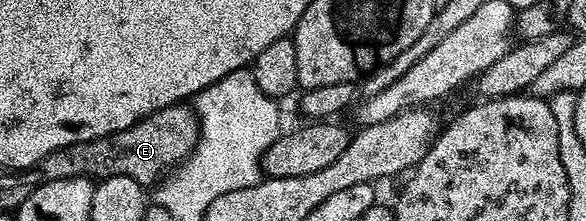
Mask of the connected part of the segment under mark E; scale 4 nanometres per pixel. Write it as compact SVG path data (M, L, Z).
M187 102L171 104L167 108L149 114L144 120L137 121L133 126L129 126L117 134L109 134L89 142L74 144L49 154L38 165L37 171L31 170L26 173L28 185L34 186L40 183L41 177L43 180L60 180L74 176L92 178L128 176L138 184L151 186L164 173L174 169L176 165L187 159L194 151L198 138L198 114L195 113L192 105Z

